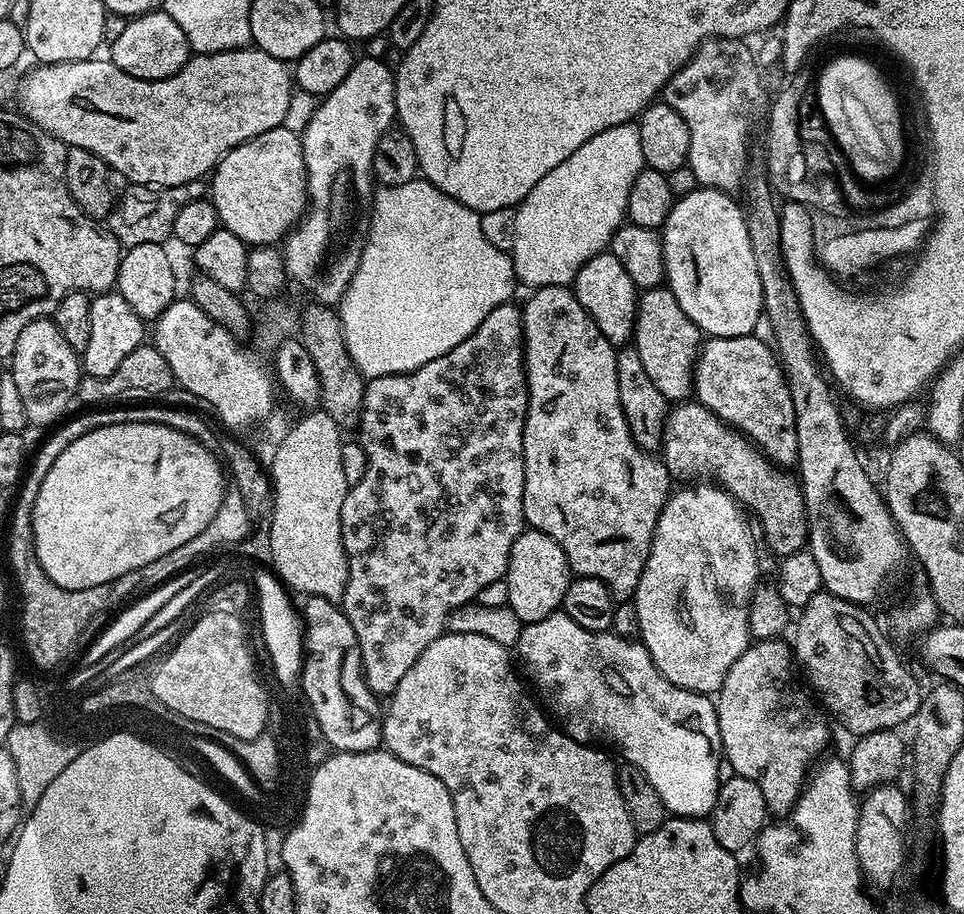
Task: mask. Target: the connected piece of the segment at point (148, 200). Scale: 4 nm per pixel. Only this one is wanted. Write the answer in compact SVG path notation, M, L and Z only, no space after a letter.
M203 179L191 180L186 184L168 188L154 188L151 185L129 185L123 191L122 202L115 205L106 217L106 227L120 241L123 247L134 245L164 244L172 235L178 211L187 202L203 199L208 192Z

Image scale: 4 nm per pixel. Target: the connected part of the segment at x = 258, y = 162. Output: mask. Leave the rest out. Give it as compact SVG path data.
M281 126L266 130L266 134L258 134L258 138L250 138L227 152L211 173L210 199L221 225L234 233L243 244L279 245L300 223L308 204L308 179L301 137Z

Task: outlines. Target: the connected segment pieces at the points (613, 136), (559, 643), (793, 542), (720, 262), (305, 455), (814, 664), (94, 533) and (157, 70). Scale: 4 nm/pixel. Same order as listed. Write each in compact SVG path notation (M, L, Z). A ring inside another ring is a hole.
M636 122L610 126L610 130L602 130L602 134L594 134L587 142L582 142L566 162L558 162L530 194L514 209L516 217L512 220L512 248L510 255L516 271L516 279L521 285L529 284L535 290L542 286L571 285L576 279L578 270L590 258L605 251L612 243L612 236L625 223L630 202L630 186L634 186L634 178L643 172L646 165L642 158L642 134Z
M563 610L542 618L542 622L523 625L520 629L519 652L521 658L524 659L525 666L528 667L529 674L532 675L533 682L536 683L537 690L552 703L553 713L551 712L551 715L563 725L562 730L567 736L574 738L580 744L597 744L607 746L609 749L617 748L624 755L623 759L627 763L633 764L635 768L642 770L642 774L646 774L648 781L654 785L654 790L658 790L658 798L662 798L665 809L673 817L704 818L711 813L712 807L716 804L716 795L722 783L722 775L720 776L720 764L722 768L720 731L718 730L716 706L711 695L682 690L678 686L671 684L658 670L658 666L654 666L654 662L650 658L646 646L639 639L618 636L611 630L606 632L591 632L582 626L578 626L578 622L574 622L574 618L570 618Z
M680 402L669 411L668 419L664 421L662 459L668 468L669 476L673 478L711 478L720 487L725 488L736 499L737 504L747 509L753 517L756 515L760 519L760 524L764 527L764 540L776 547L777 557L783 558L799 552L809 543L807 508L804 505L799 479L793 473L792 476L788 473L791 471L777 467L744 433L718 418L699 402Z
M698 186L673 203L662 229L666 286L674 298L678 298L678 306L682 306L682 310L686 310L689 318L699 326L701 333L709 337L751 336L757 331L756 323L761 323L764 316L762 281L754 260L745 209L738 200L736 205L736 200L735 195L717 188Z
M312 410L307 413L308 416L301 424L296 424L287 429L281 445L278 446L277 453L270 465L270 477L272 491L274 493L270 503L270 546L273 548L273 554L270 561L271 567L274 569L276 576L283 581L285 585L293 593L300 592L304 596L321 596L327 600L336 602L341 599L346 590L346 582L348 581L348 559L344 553L342 546L342 526L340 525L340 515L342 514L342 502L348 496L349 485L346 482L345 476L342 474L342 450L340 449L342 443L342 429L336 424L334 418L323 410Z
M822 590L815 595L814 598L807 603L806 607L801 609L799 613L798 624L794 626L794 632L796 628L796 634L794 636L794 642L792 641L793 657L797 667L802 668L806 674L807 680L814 688L813 693L822 700L821 705L831 714L831 712L840 720L841 724L850 732L852 736L859 737L868 735L869 733L897 729L901 727L900 724L908 721L908 723L915 719L918 706L921 705L923 700L923 687L920 688L920 684L917 678L912 674L911 670L902 664L902 660L897 650L890 644L877 622L867 613L868 610L863 605L854 604L850 601L840 599L836 595L832 595L829 592Z
M122 422L90 430L86 434L82 434L82 438L74 438L74 442L70 442L70 446L66 446L66 450L62 450L62 454L58 454L58 458L54 458L54 466L50 466L50 470L46 470L46 474L42 478L42 486L38 486L38 502L34 502L32 511L32 547L36 549L38 562L44 573L49 576L50 581L66 590L74 591L97 587L120 575L138 571L150 562L162 558L162 554L170 554L170 550L178 550L178 546L190 542L190 538L198 538L198 534L202 534L202 530L206 530L206 526L210 526L210 522L214 522L214 514L218 514L224 501L226 491L224 476L226 480L225 469L222 467L217 453L209 445L194 439L193 436L182 434L170 426L150 422Z
M162 10L131 17L126 30L122 30L122 38L111 41L110 48L113 64L126 70L126 74L143 80L170 78L178 74L190 58L188 39L186 34L182 34L182 26Z

